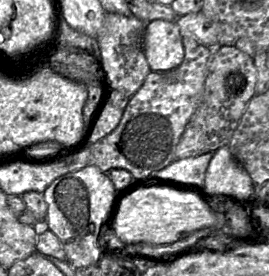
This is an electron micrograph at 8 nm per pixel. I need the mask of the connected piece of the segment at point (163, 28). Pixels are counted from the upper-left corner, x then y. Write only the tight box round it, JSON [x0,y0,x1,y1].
[144,21,184,72]

